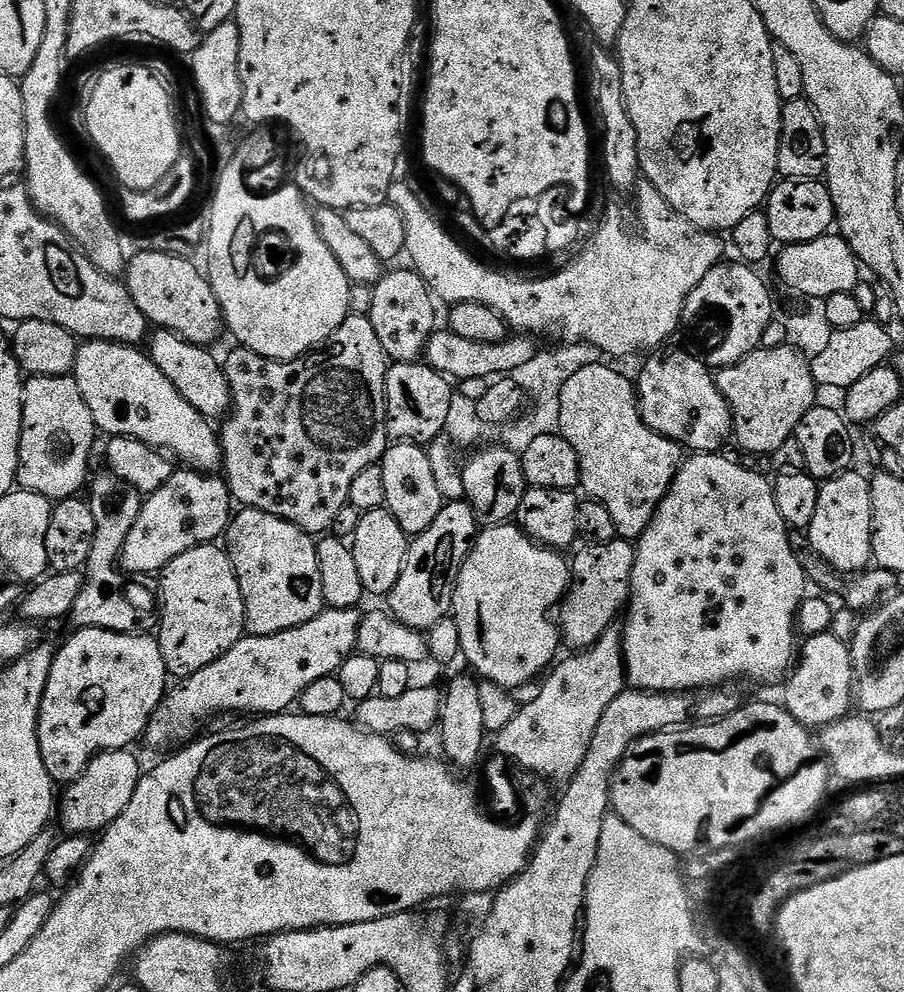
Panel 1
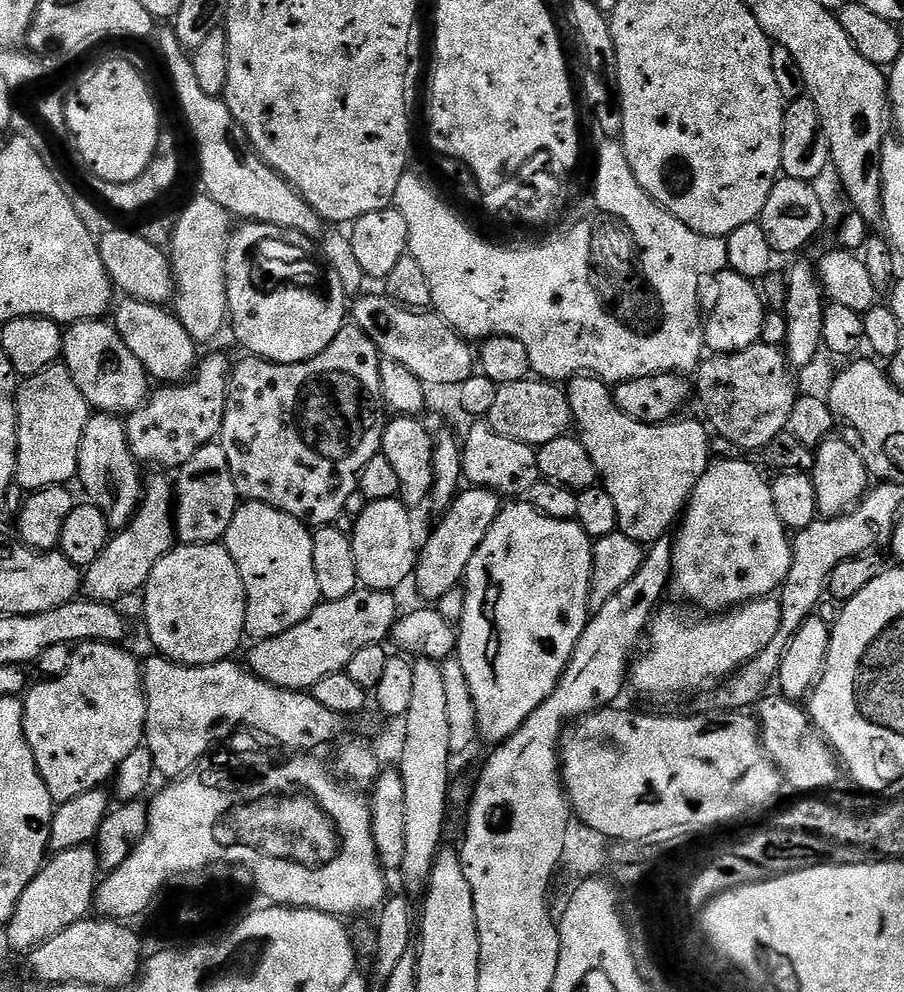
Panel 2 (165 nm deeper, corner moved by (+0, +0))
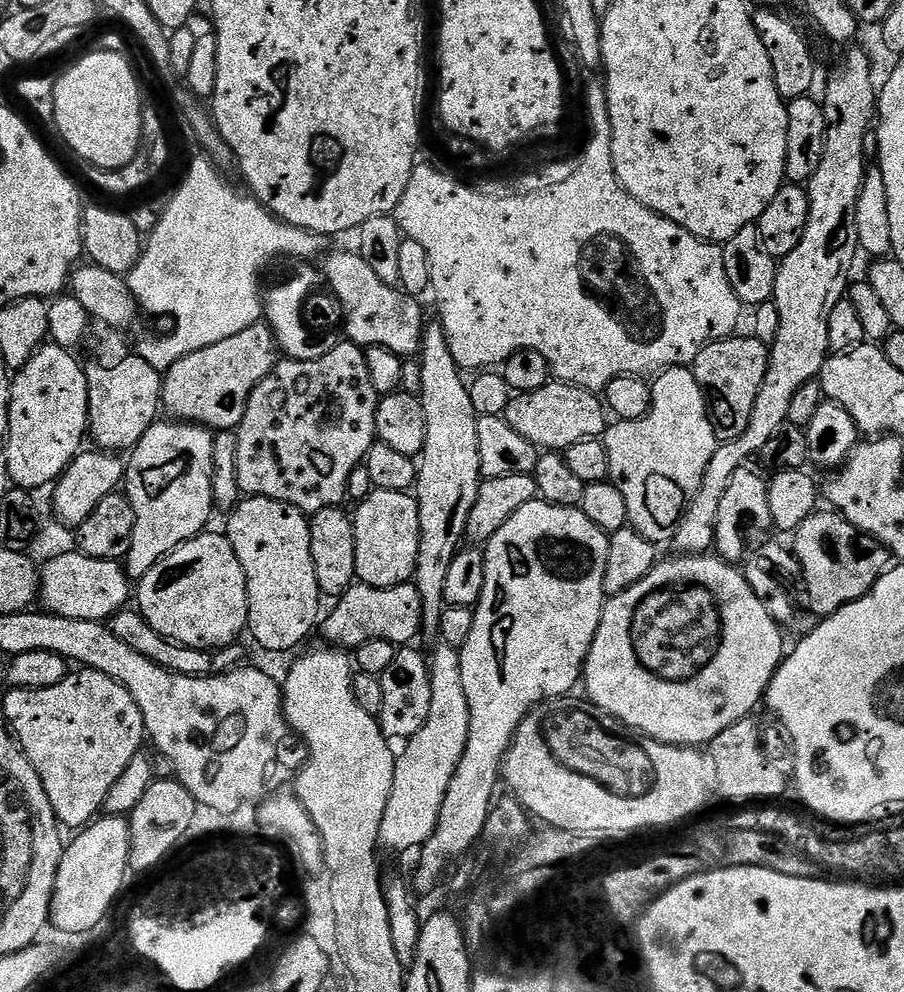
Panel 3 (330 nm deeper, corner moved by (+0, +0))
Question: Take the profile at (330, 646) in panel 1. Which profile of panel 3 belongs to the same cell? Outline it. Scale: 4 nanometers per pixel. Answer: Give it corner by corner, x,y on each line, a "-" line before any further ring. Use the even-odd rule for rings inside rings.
357,582
333,604
336,605
332,613
323,617
322,628
324,624
324,636
328,639
325,641
341,650
354,650
362,646
362,642
370,642
374,638
382,638
397,646
408,646
422,632
422,598
412,582
393,588
375,588

